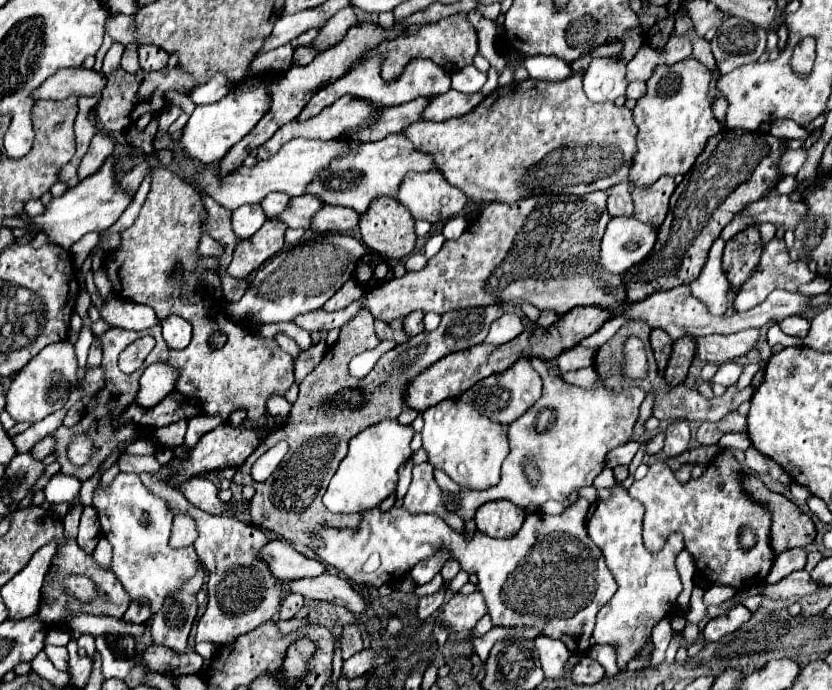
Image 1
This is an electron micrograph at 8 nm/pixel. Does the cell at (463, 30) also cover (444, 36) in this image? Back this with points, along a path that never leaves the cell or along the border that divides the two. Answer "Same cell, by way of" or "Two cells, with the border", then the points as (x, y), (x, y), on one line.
Same cell, by way of (453, 29)

